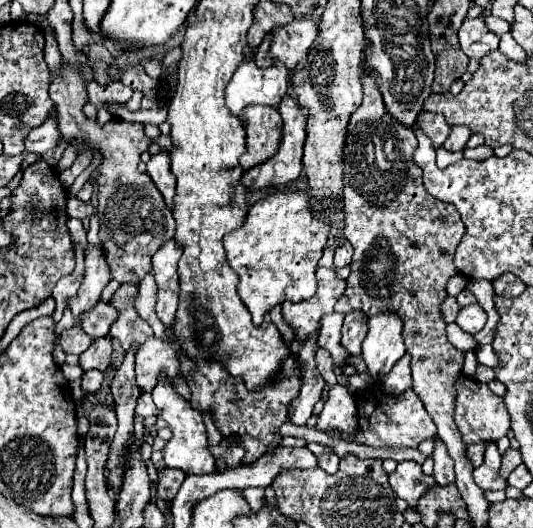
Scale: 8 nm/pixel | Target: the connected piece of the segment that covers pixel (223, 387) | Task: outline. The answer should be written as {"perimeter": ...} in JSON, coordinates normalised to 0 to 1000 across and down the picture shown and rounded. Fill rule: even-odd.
{"perimeter":[[[370,684],[370,703],[351,714],[351,725],[362,741],[358,767],[373,778],[396,778],[407,813],[422,828],[430,828],[433,820],[448,824],[448,839],[460,850],[460,873],[471,877],[486,869],[508,843],[523,843],[527,828],[516,824],[516,813],[538,801],[538,767],[561,748],[565,706],[553,699],[550,684],[535,684],[527,699],[527,722],[516,729],[516,737],[490,737],[471,744],[460,737],[448,714],[422,706],[422,695],[415,695],[415,688]],[[441,752],[448,752],[452,759],[437,759]]]}

